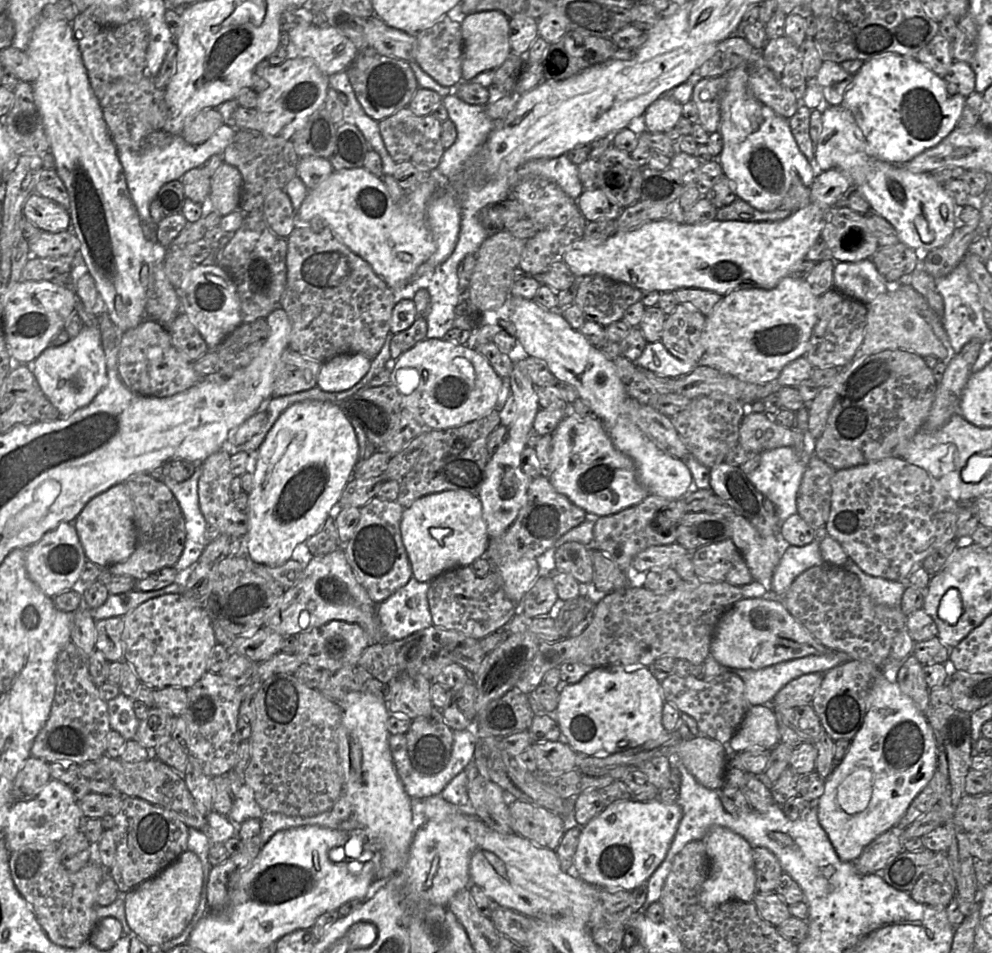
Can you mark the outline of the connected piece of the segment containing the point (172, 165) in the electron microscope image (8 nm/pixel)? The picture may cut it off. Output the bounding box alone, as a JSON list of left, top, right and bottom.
[118,124,239,223]

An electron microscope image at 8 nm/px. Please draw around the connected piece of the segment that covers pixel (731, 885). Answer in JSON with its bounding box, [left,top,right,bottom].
[699,826,757,909]

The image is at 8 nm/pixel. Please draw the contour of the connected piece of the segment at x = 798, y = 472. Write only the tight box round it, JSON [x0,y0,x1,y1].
[746,446,807,524]

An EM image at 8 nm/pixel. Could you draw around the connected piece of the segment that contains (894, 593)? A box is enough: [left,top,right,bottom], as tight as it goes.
[844,558,907,607]

